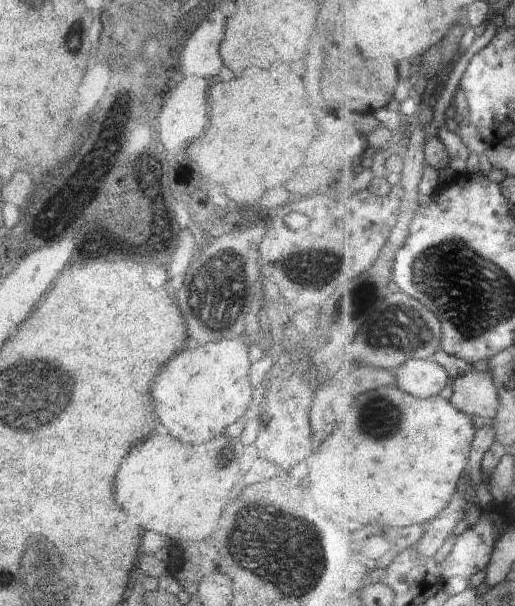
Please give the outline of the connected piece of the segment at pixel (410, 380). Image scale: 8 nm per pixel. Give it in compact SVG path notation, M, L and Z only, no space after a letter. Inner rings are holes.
M412 358L406 362L399 372L401 388L419 398L441 394L453 379L442 364L431 360Z

